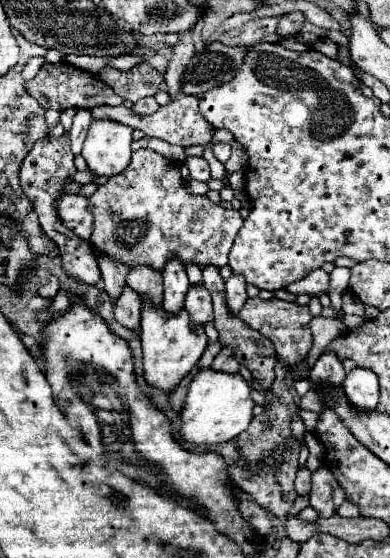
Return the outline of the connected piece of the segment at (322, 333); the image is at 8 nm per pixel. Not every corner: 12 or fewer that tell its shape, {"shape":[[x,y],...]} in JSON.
{"shape":[[313,318],[313,346],[307,358],[317,360],[331,340],[347,332],[341,320]]}

